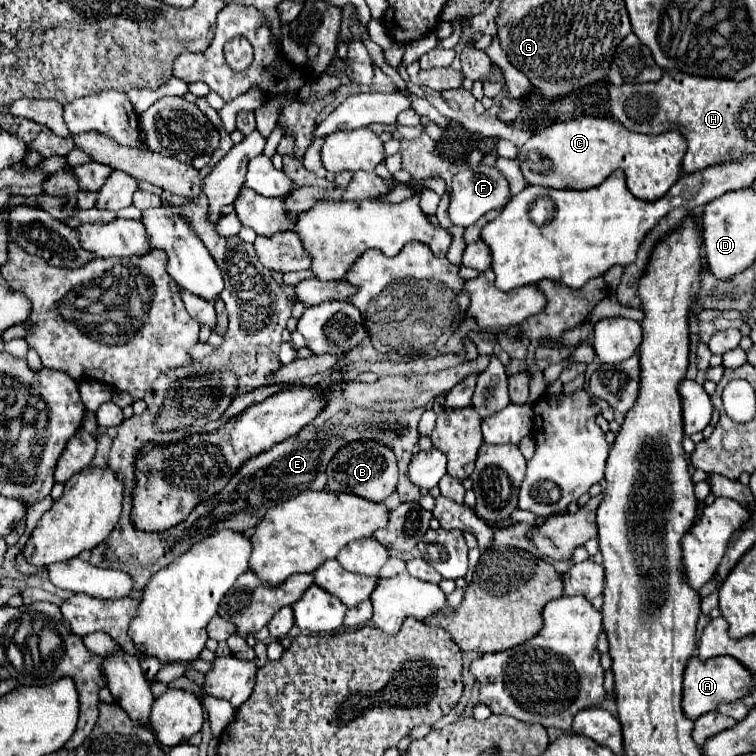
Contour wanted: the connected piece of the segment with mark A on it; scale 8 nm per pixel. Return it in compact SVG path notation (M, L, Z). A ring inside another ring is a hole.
M696 656L688 660L688 666L684 670L684 684L682 684L682 710L686 718L696 720L698 716L716 710L720 704L740 700L748 694L752 686L752 676L740 662L728 656L716 656L708 662L700 662Z

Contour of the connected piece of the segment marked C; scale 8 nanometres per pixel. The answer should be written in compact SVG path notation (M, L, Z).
M582 116L582 118L576 118L576 120L568 120L568 122L556 122L556 124L548 126L546 130L540 130L538 134L534 134L520 148L518 162L520 162L522 174L524 174L528 184L540 184L540 186L546 186L546 188L574 188L574 190L600 186L608 178L608 174L622 168L626 172L628 190L636 198L658 200L680 178L680 166L682 166L684 154L686 154L686 140L680 134L680 130L676 130L676 128L666 130L658 136L650 136L650 134L630 132L628 128L624 128L620 122L616 122L612 118Z

